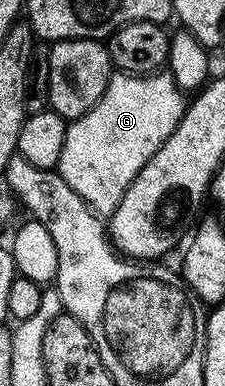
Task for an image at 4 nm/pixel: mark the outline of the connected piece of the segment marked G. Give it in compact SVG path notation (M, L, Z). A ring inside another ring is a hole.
M121 71L111 74L109 85L104 95L97 101L96 107L67 124L65 143L61 148L56 171L81 198L84 198L94 212L99 216L108 217L114 213L115 207L123 198L124 191L134 181L135 175L139 173L144 163L179 125L188 104L187 98L184 97L183 90L168 71L144 76Z

